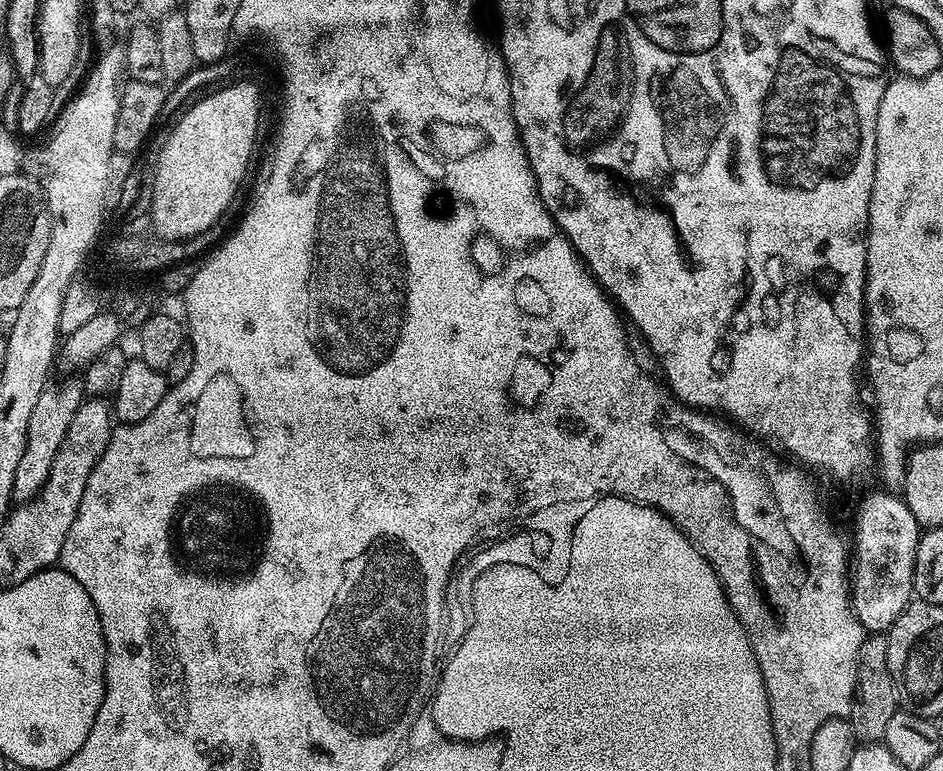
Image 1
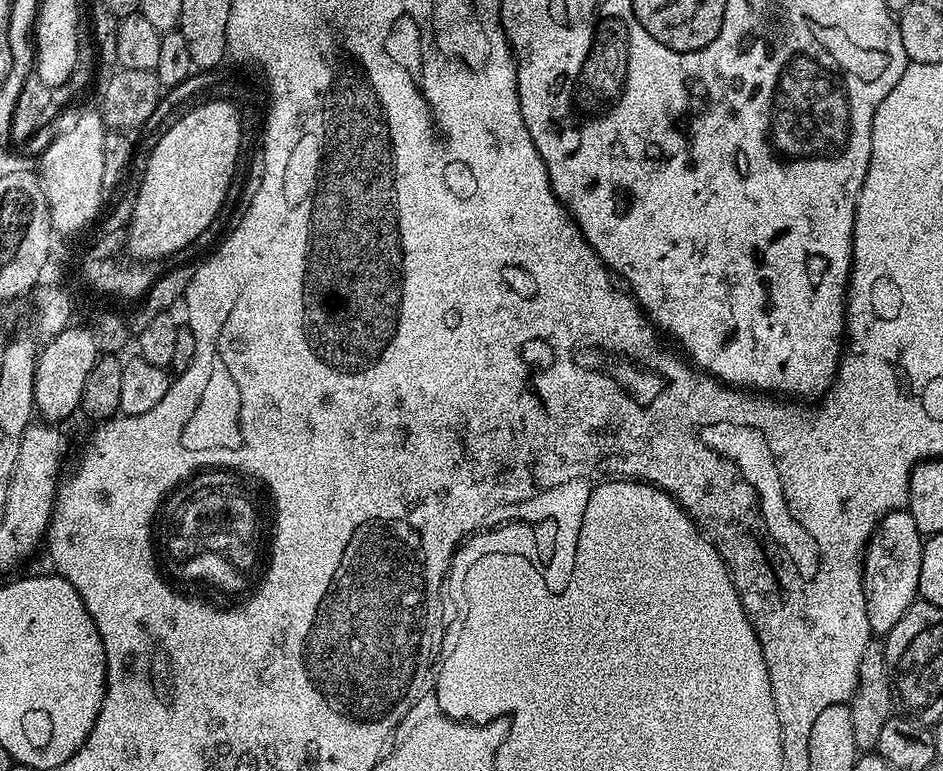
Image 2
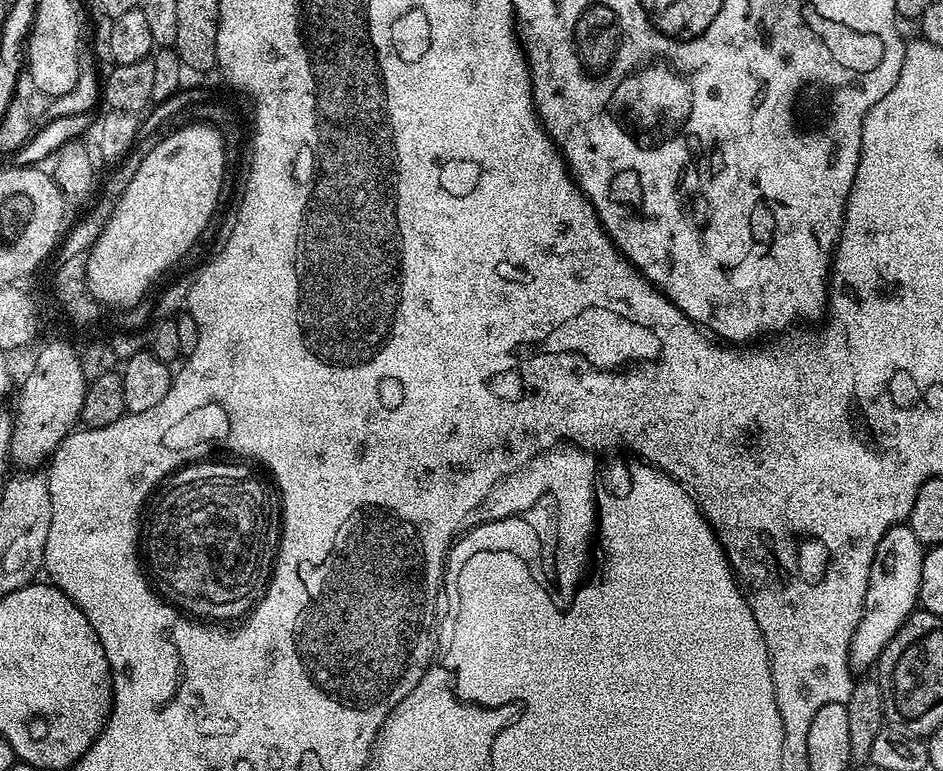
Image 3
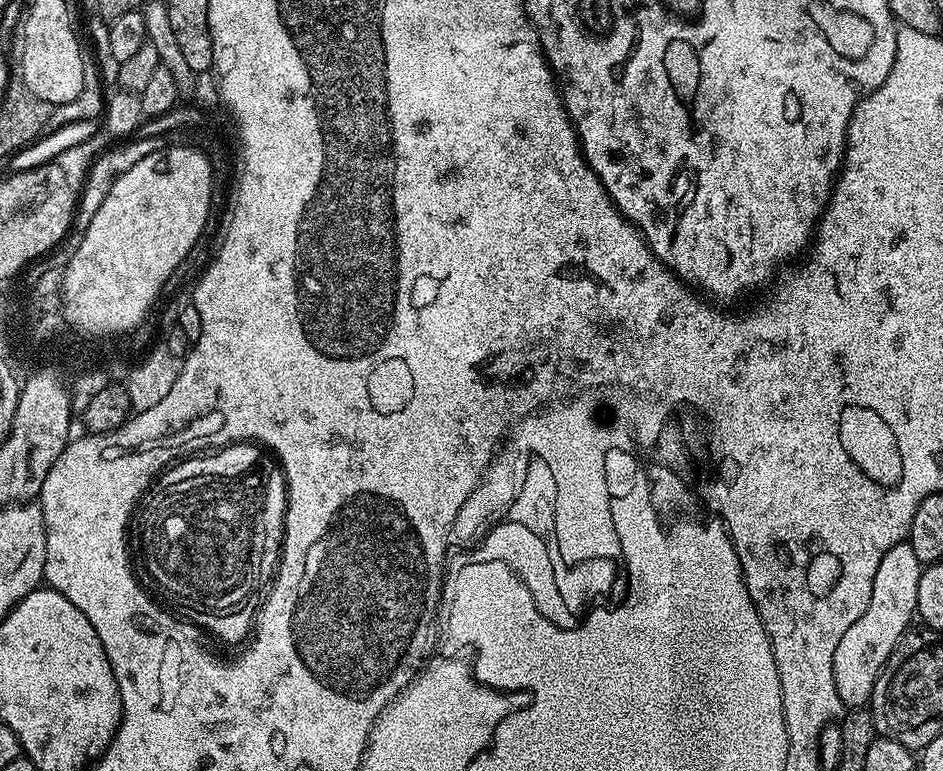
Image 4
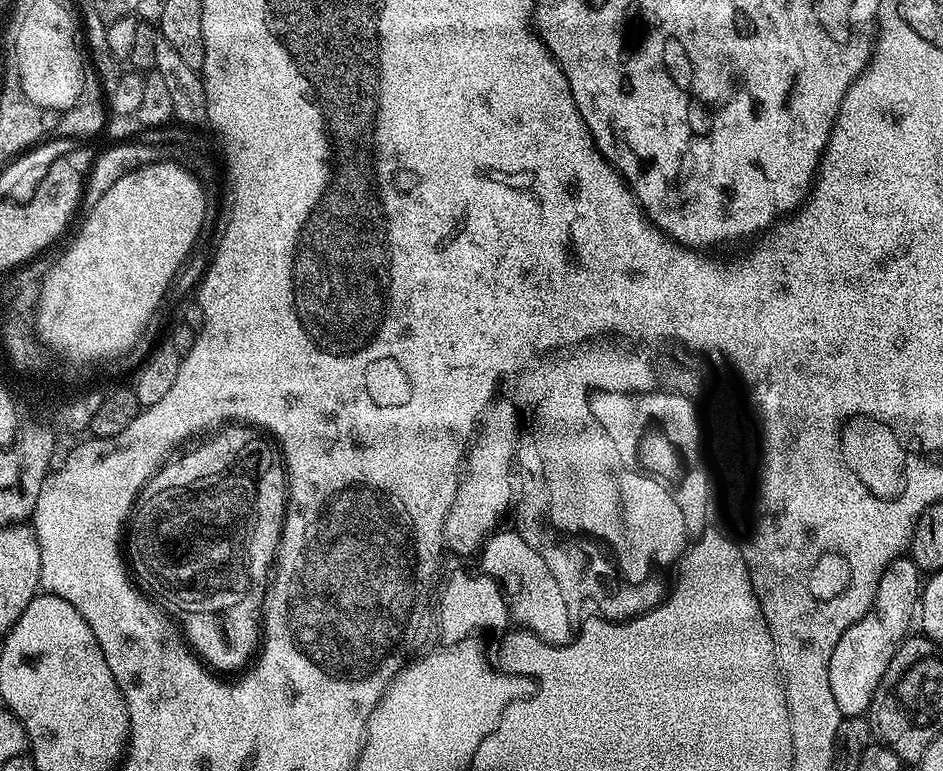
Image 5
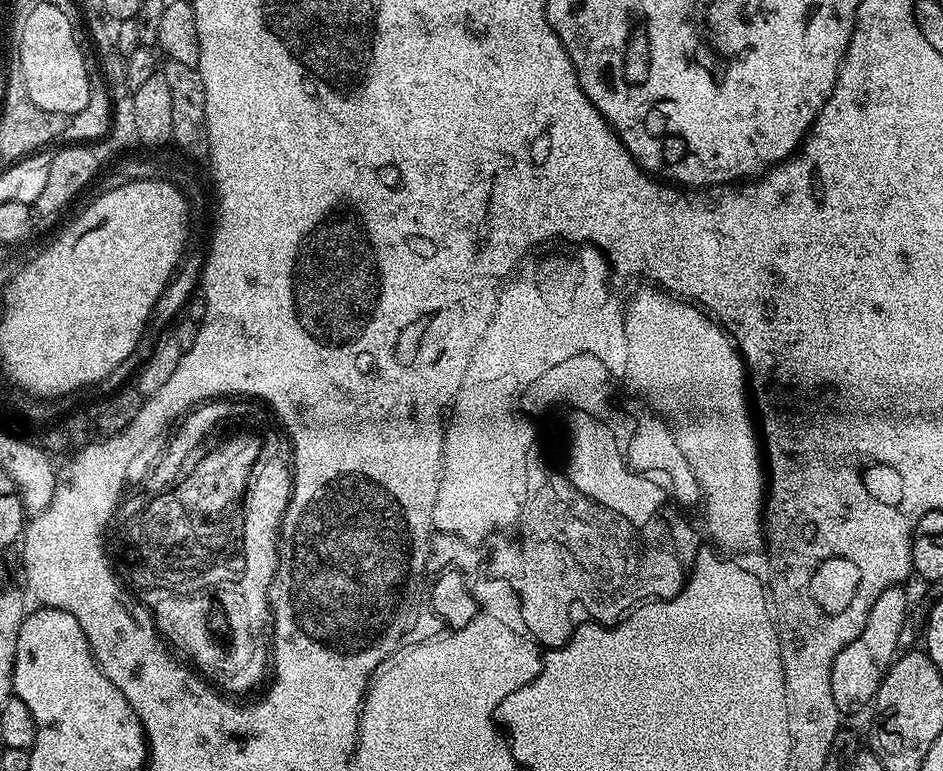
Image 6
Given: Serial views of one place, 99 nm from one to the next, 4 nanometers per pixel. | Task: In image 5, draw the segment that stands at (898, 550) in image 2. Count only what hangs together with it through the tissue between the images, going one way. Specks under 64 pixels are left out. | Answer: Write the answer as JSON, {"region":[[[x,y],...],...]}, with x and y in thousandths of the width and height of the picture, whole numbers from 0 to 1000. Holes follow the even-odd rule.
{"region":[[[965,724],[949,726],[935,744],[931,755],[931,765],[927,770],[927,781],[923,791],[906,812],[889,827],[889,838],[884,838],[884,848],[880,848],[880,864],[878,878],[880,879],[880,900],[884,900],[884,912],[889,914],[892,930],[916,929],[925,916],[925,907],[935,885],[935,874],[940,874],[940,864],[944,864],[944,853],[954,842],[961,826],[964,824],[963,813],[969,809],[969,795],[976,782],[978,767],[978,743],[971,730]]]}

